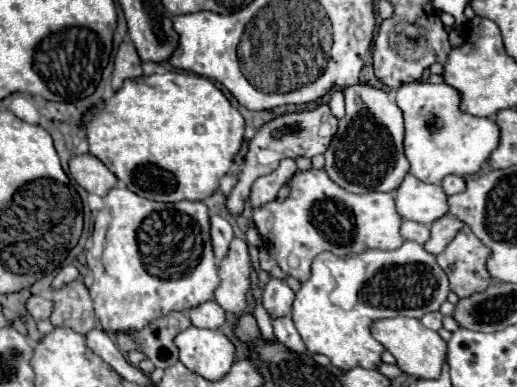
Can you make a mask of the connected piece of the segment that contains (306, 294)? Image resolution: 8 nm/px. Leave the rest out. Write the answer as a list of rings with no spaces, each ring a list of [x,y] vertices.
[[[404,242],[398,250],[366,250],[352,256],[322,252],[312,262],[312,276],[302,282],[300,290],[296,292],[292,320],[310,354],[324,354],[332,360],[334,366],[344,370],[356,366],[378,368],[382,364],[380,356],[384,352],[384,346],[372,338],[370,324],[394,316],[414,316],[420,320],[424,314],[440,310],[440,306],[446,302],[448,292],[450,288],[446,272],[438,266],[436,258],[416,242]]]

